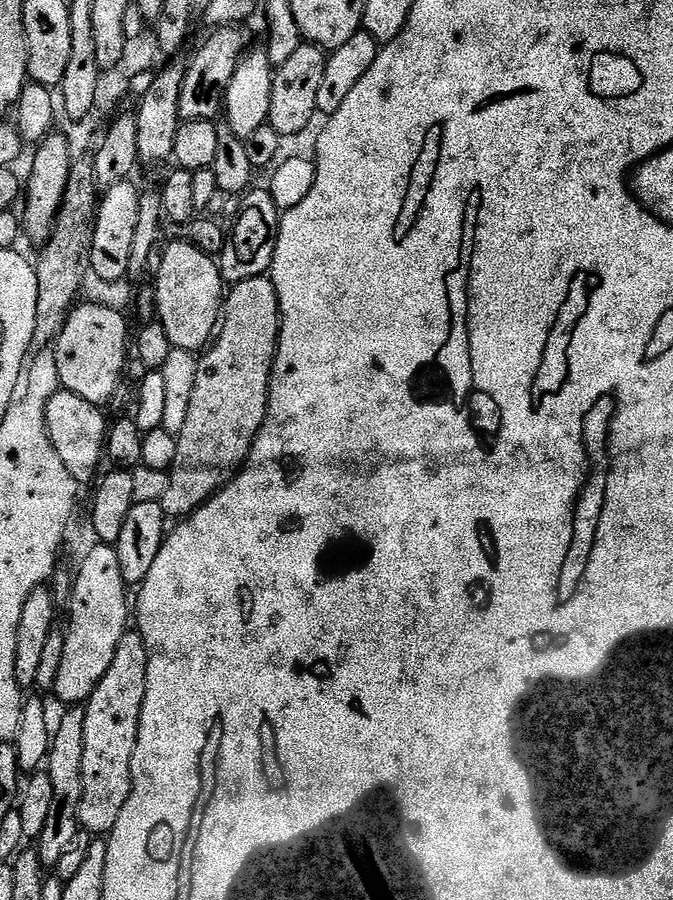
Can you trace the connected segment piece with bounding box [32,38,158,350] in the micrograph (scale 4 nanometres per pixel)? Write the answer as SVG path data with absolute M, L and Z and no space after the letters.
M148 38L128 41L118 66L100 73L97 93L94 94L95 113L78 122L80 130L67 131L68 145L71 146L73 155L78 158L72 161L70 178L66 182L66 194L56 215L56 224L52 227L52 237L41 247L44 249L40 252L40 261L37 259L34 264L38 278L38 318L34 322L33 349L53 347L64 329L64 323L68 321L68 313L78 302L76 295L79 294L84 279L89 279L92 270L96 210L100 207L102 189L96 181L92 161L86 157L95 155L105 144L110 118L104 114L110 113L125 94L129 93L134 77L153 69L156 56L158 57L158 49L155 41Z

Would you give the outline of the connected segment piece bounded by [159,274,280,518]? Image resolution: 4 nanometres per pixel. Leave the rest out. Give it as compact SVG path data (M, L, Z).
M271 275L247 278L247 280L231 285L227 289L226 299L222 305L222 323L211 341L210 347L199 357L200 365L198 366L198 378L194 378L194 394L190 394L190 411L186 413L186 423L182 425L180 435L176 437L177 453L174 457L173 466L167 471L168 481L166 482L166 494L162 494L160 505L164 511L165 517L180 516L176 518L187 518L201 508L211 496L215 496L220 489L225 488L230 481L240 473L246 461L250 450L254 446L254 438L266 418L268 409L268 383L272 381L272 363L276 360L276 346L280 343L280 303L276 287L272 281Z

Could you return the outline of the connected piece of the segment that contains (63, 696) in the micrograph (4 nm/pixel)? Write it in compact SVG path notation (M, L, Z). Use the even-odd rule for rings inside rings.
M102 543L95 547L85 554L76 572L76 580L74 576L70 584L68 624L64 634L66 650L62 650L62 667L58 669L54 689L54 695L64 706L80 706L90 699L106 670L110 670L110 662L114 662L118 642L122 642L124 633L130 628L129 589L122 578L122 566L118 566L116 549Z

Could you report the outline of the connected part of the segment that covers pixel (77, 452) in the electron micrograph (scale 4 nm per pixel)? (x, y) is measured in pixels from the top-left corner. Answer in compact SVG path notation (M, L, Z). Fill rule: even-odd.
M58 391L50 398L44 407L44 417L48 427L48 437L58 450L58 458L66 465L66 470L74 474L77 485L91 485L101 471L100 460L106 456L106 441L108 438L109 421L104 421L101 405L86 402L86 398L78 398L78 394ZM97 471L97 472L96 472ZM93 479L93 480L92 480ZM92 480L92 481L91 481Z

